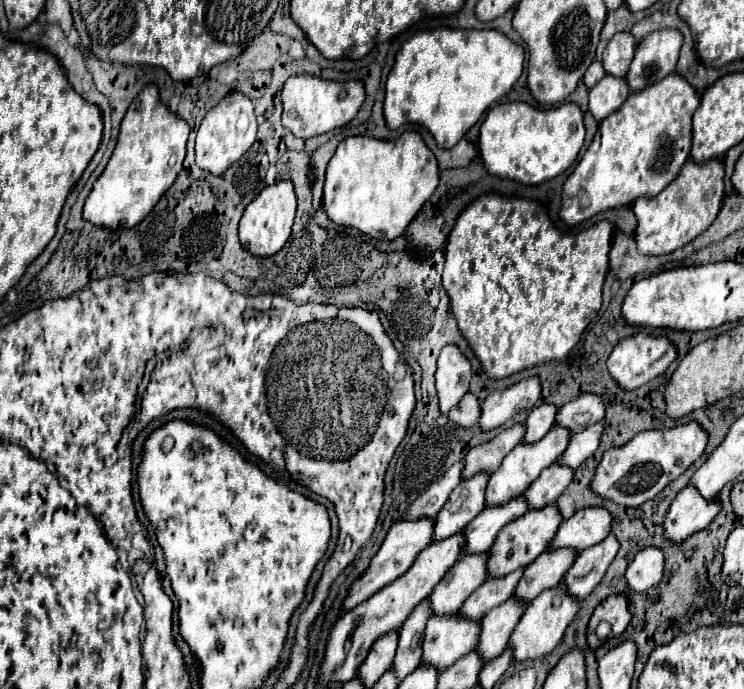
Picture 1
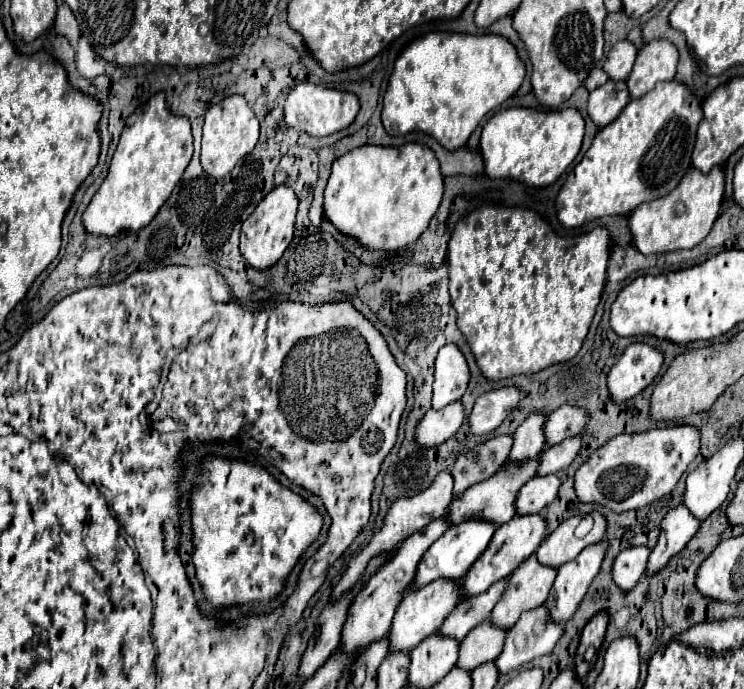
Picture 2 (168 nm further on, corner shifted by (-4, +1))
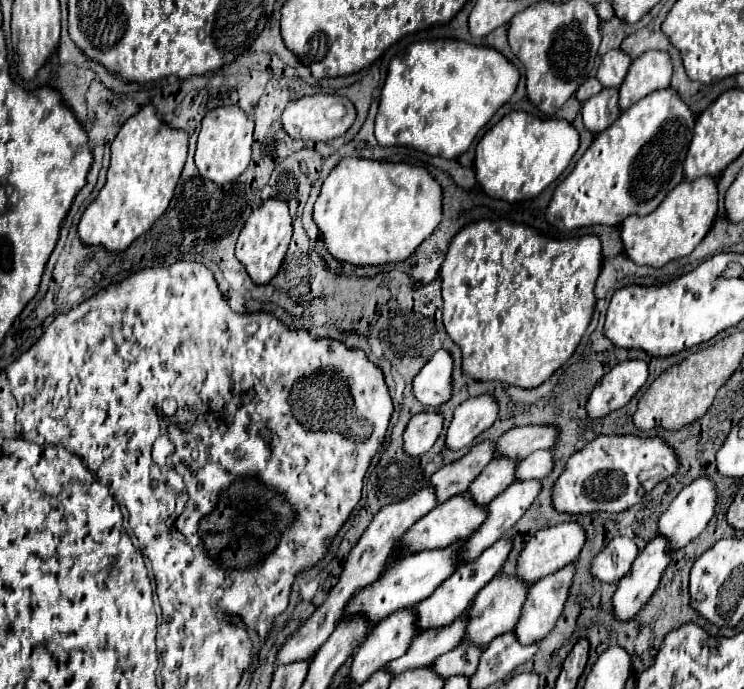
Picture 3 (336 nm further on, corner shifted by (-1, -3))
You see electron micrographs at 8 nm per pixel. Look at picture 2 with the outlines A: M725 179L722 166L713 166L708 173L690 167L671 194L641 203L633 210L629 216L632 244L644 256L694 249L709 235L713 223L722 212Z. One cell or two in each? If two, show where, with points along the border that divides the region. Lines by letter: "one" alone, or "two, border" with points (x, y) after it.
A: one

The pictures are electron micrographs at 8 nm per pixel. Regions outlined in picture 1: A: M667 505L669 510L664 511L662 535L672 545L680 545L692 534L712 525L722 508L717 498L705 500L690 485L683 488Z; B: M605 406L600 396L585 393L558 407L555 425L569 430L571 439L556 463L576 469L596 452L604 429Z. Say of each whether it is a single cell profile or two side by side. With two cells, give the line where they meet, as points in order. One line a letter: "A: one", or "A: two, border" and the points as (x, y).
A: one
B: two, border (603, 421), (592, 423), (572, 434)

